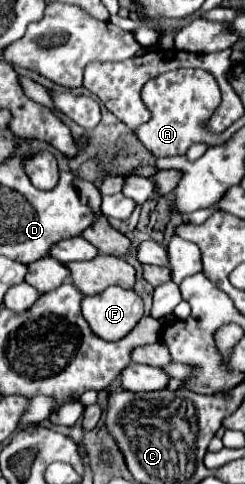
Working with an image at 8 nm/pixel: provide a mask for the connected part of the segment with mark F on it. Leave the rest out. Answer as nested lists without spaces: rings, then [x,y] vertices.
[[[108,287],[102,295],[82,299],[82,315],[98,337],[104,341],[118,341],[142,319],[144,303],[134,291]]]

